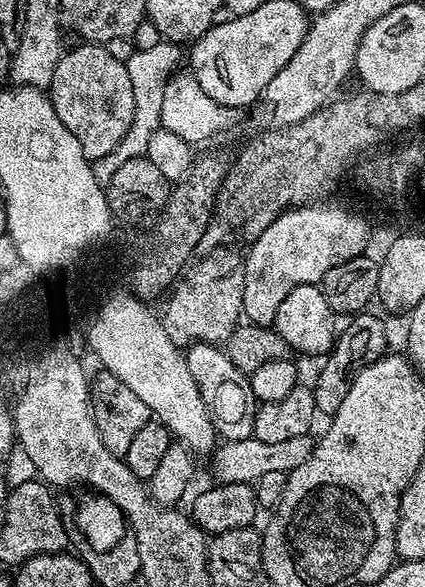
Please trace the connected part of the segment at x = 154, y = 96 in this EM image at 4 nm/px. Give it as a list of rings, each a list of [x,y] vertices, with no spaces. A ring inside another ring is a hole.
[[[159,40],[156,46],[137,49],[125,63],[133,92],[132,126],[128,128],[128,132],[120,140],[120,145],[116,146],[112,153],[93,161],[94,177],[101,184],[105,185],[110,181],[113,174],[116,174],[116,171],[120,170],[124,163],[146,154],[149,139],[152,138],[155,130],[161,127],[160,113],[161,103],[164,102],[164,86],[170,77],[179,71],[181,58],[183,61],[184,52],[179,45],[170,41]]]

